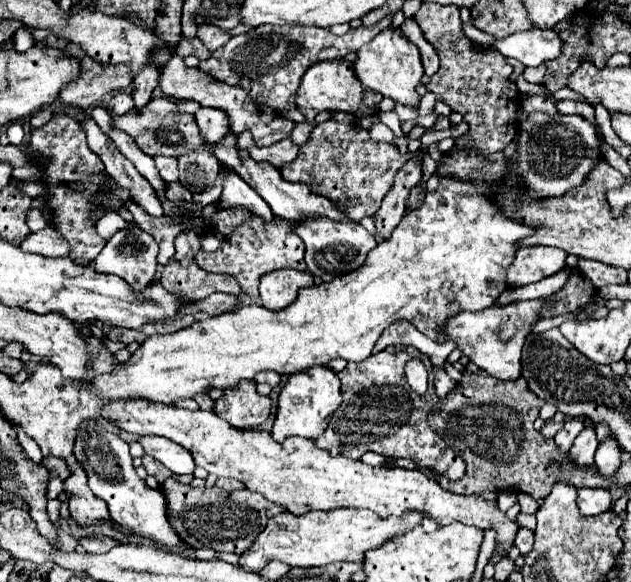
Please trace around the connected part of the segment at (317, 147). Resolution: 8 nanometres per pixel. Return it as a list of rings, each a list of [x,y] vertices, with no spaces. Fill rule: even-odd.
[[[325,121],[315,125],[311,137],[299,147],[297,159],[281,167],[281,175],[289,181],[305,183],[319,195],[329,195],[329,199],[345,203],[345,207],[349,205],[349,219],[361,221],[379,211],[385,191],[393,185],[395,173],[401,169],[405,159],[411,157],[413,153],[401,155],[393,143],[371,141],[369,133],[361,131],[355,123],[345,125]]]

